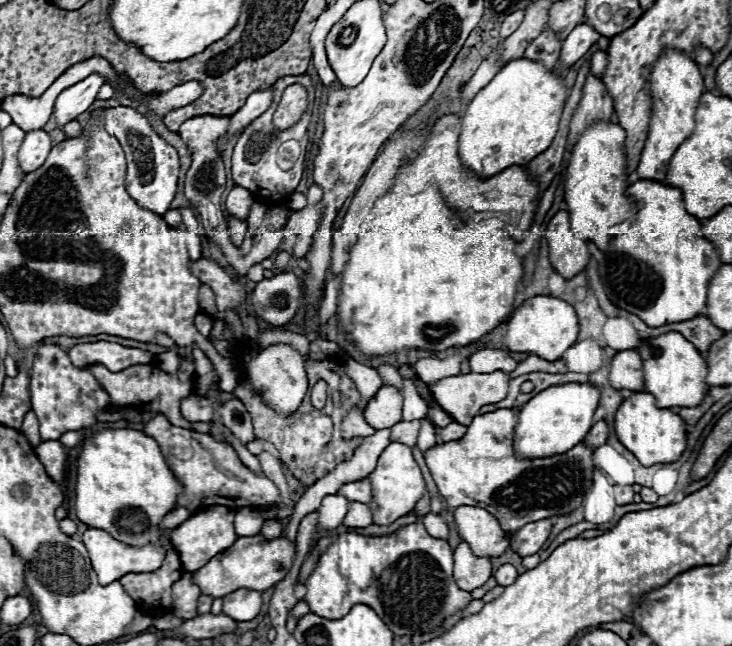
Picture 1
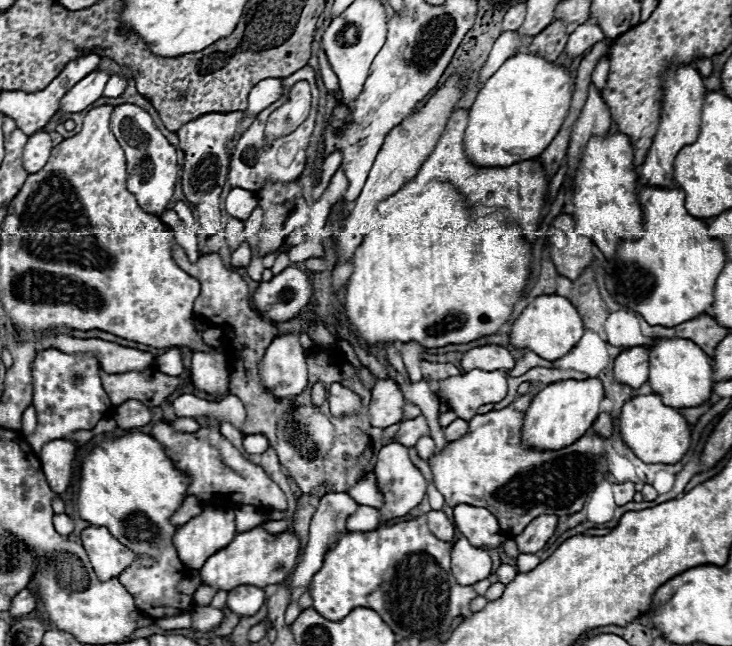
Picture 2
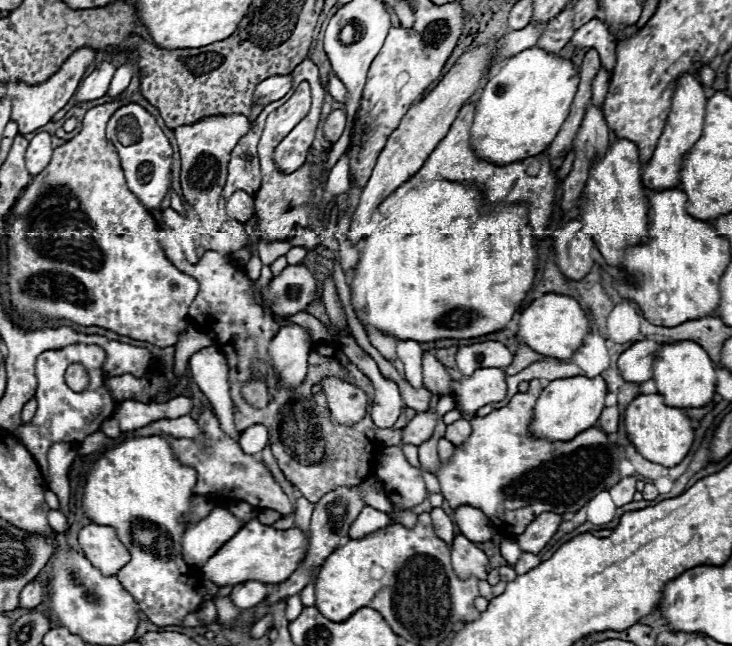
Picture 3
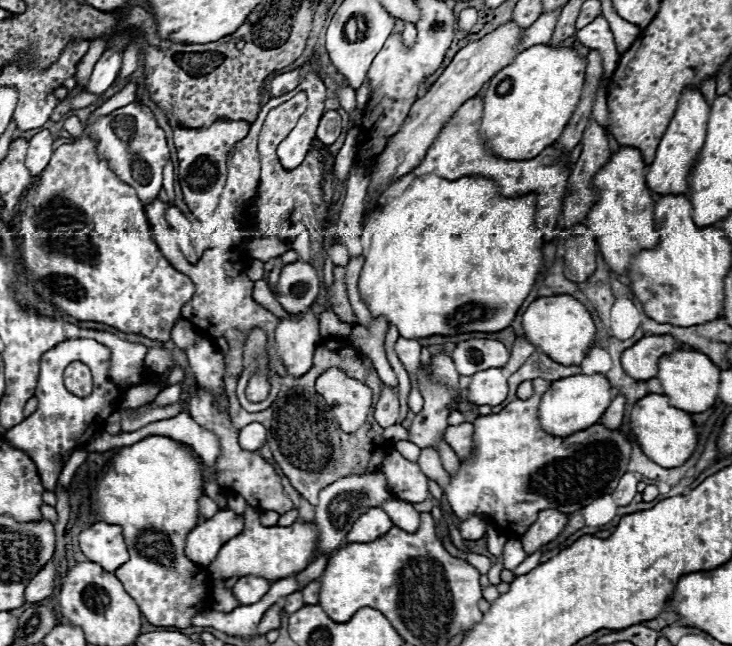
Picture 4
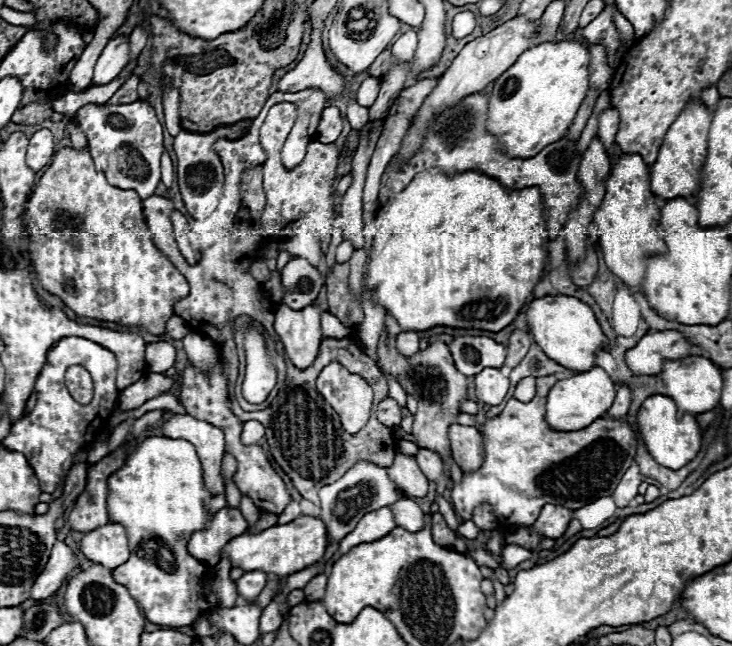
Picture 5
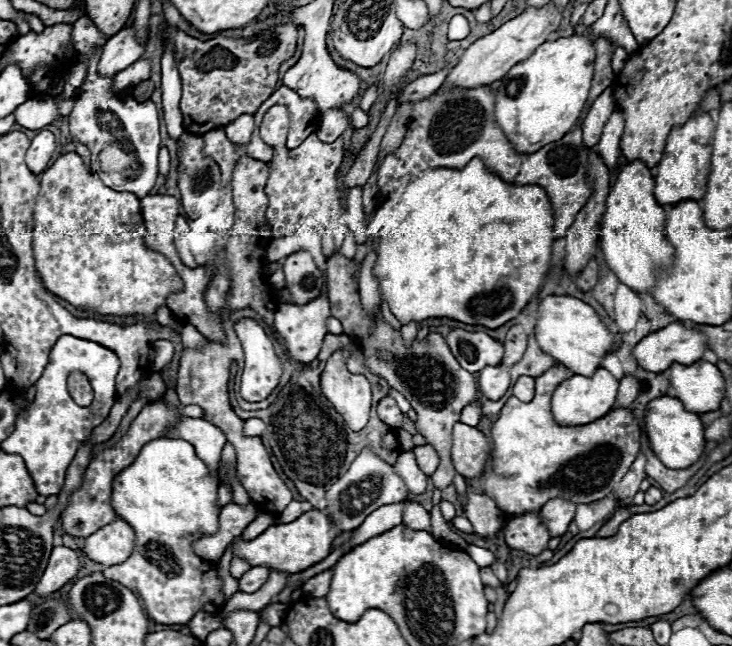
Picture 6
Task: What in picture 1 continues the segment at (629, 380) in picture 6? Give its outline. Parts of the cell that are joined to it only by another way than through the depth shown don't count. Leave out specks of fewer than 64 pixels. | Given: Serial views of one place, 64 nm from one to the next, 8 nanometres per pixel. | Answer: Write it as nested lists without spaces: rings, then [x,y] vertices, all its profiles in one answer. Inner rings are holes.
[[[598,420],[598,422],[590,428],[590,432],[586,434],[586,438],[584,438],[584,442],[590,444],[590,446],[594,446],[594,448],[602,446],[606,440],[608,440],[608,424],[606,424],[604,420]]]

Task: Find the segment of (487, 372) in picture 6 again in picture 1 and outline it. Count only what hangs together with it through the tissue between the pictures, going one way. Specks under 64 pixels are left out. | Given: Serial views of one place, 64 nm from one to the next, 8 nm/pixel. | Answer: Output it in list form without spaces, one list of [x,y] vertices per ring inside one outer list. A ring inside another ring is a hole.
[[[496,370],[496,372],[490,372],[490,374],[468,372],[468,374],[442,378],[430,390],[432,390],[432,396],[436,398],[436,402],[440,404],[442,410],[446,410],[456,422],[462,422],[462,424],[468,426],[484,404],[496,404],[496,402],[506,398],[506,394],[508,394],[508,376],[502,370]]]

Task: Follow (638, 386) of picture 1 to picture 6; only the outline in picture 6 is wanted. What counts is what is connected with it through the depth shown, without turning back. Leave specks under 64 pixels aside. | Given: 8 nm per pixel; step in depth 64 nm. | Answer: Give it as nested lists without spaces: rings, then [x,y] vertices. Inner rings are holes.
[[[674,322],[642,338],[634,348],[634,358],[644,370],[664,372],[672,364],[700,360],[706,350],[706,334],[698,330],[698,324]]]

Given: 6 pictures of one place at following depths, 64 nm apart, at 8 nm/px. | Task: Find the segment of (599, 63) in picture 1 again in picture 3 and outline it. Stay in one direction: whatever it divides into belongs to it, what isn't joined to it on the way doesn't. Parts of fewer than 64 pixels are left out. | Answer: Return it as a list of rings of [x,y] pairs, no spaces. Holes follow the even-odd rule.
[[[600,70],[600,72],[596,74],[594,82],[592,82],[592,88],[594,88],[592,104],[594,104],[596,108],[602,108],[602,104],[604,104],[604,96],[606,96],[606,90],[608,90],[608,80],[610,80],[608,72],[606,72],[606,70]]]

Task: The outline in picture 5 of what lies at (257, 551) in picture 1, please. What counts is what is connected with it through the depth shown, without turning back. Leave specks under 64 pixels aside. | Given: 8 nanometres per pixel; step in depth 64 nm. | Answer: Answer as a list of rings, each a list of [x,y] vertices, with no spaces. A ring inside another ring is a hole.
[[[242,494],[242,498],[240,498],[240,510],[242,510],[242,514],[246,516],[248,526],[252,526],[252,524],[258,520],[258,516],[260,516],[260,510],[258,510],[258,508],[250,502],[250,498],[244,496],[244,494]],[[300,516],[290,524],[277,524],[258,534],[242,534],[232,538],[224,546],[222,556],[228,556],[230,564],[240,566],[244,572],[264,570],[266,574],[290,576],[294,572],[300,572],[316,564],[324,556],[326,546],[328,546],[328,536],[324,522],[318,516]]]

